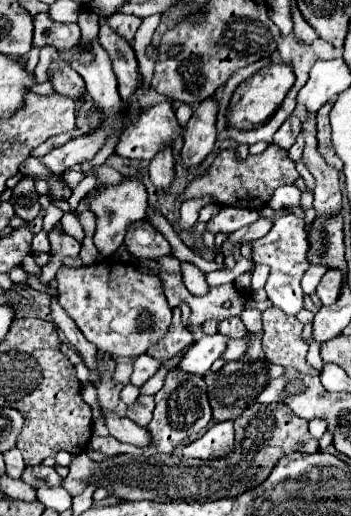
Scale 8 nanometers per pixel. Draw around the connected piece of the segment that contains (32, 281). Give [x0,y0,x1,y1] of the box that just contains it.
[28,273,59,297]

